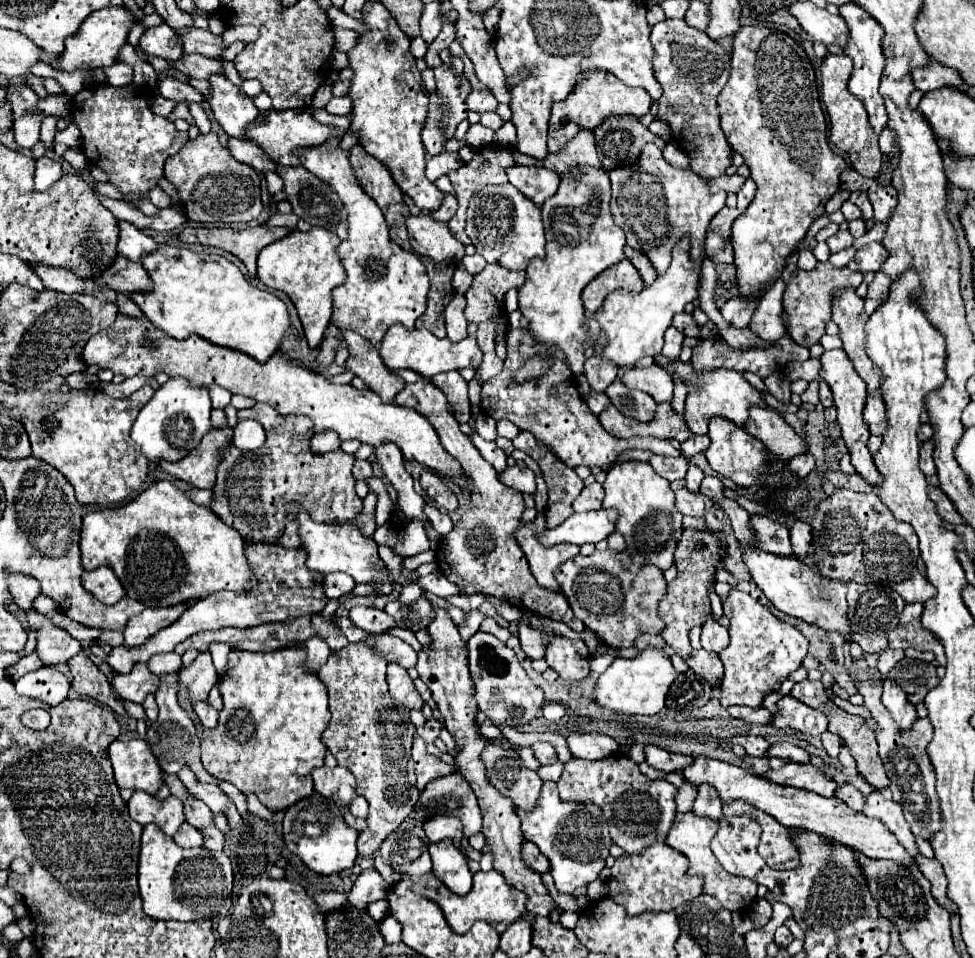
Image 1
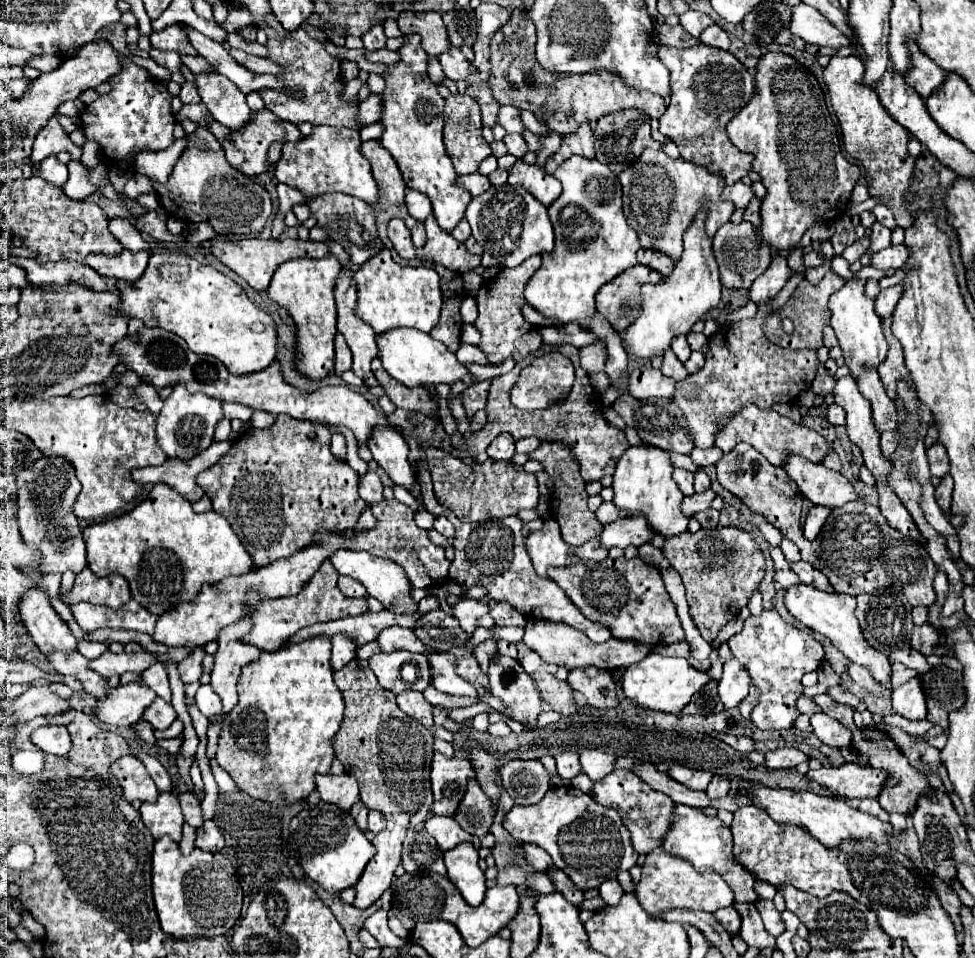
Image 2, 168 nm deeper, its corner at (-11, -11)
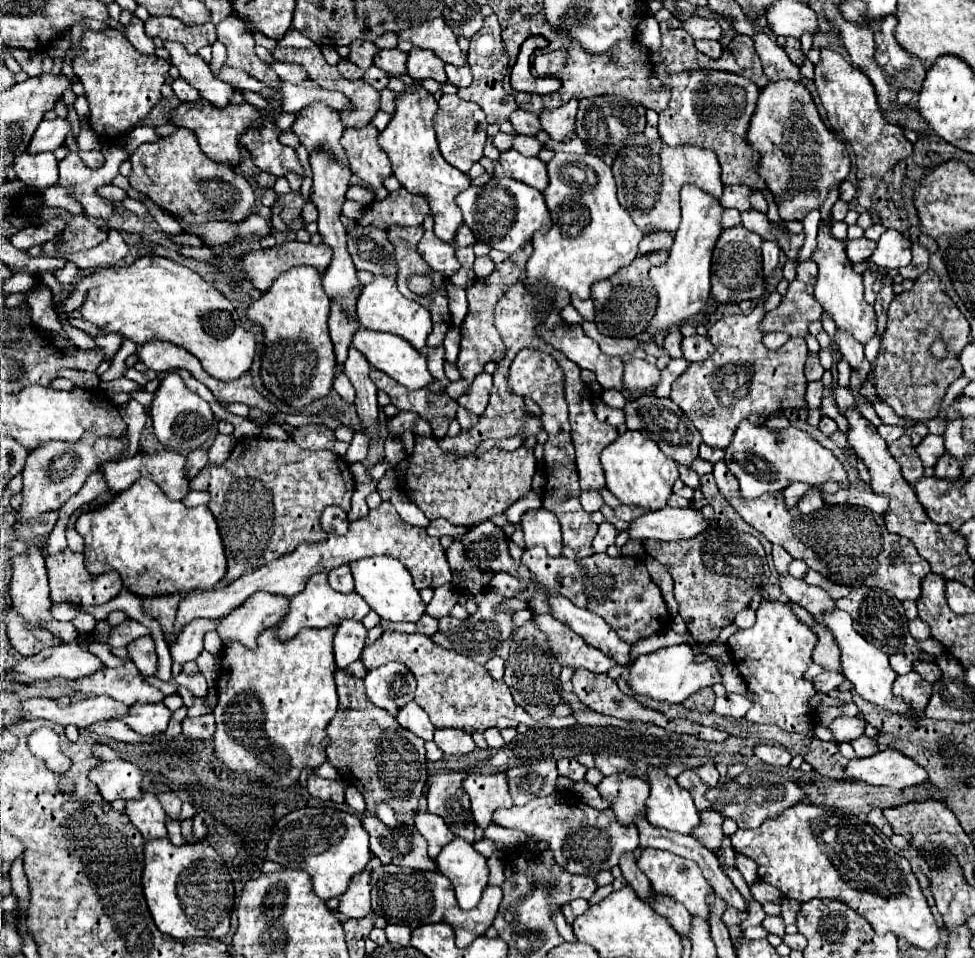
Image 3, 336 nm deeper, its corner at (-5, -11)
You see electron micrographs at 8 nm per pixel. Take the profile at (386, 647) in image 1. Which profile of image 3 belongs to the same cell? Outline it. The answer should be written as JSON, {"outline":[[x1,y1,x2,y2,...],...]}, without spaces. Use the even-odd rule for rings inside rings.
{"outline":[[388,662,376,670,370,670,364,676,364,684,372,704,386,708,392,716,396,716,400,706,414,700,416,678,402,662]]}

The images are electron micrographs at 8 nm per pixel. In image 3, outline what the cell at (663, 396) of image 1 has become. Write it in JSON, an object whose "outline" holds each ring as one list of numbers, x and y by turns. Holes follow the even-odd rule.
{"outline":[[634,358,630,362,626,362,624,366,624,388,630,394,638,394,638,392,646,392,650,388,656,386,656,382,660,382,660,370,640,358]]}

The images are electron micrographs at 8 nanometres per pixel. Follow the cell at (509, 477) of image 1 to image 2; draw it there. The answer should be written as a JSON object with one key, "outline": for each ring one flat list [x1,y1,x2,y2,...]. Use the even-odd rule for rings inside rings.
{"outline":[[428,448,426,462,430,466,436,500,448,510,452,510,462,522,484,522,490,518,506,518,514,516,518,510,534,508,538,504,540,494,536,476,524,472,522,466,516,466,512,462,488,458,484,464,476,462,474,466,470,466,440,448]]}

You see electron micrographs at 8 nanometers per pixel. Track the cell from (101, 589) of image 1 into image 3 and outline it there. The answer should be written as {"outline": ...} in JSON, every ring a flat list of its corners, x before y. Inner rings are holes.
{"outline":[[68,548,62,554,46,558,46,570,48,570,48,582,50,582,50,600,54,604,70,602,76,606,96,606,96,604,104,604,104,602,116,598,120,594,120,590,124,588,120,574,106,572,100,576,92,576,84,568,84,556,70,552]]}

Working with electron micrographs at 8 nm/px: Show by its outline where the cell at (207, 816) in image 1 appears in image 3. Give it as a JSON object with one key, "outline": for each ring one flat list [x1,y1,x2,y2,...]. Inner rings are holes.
{"outline":[[164,792,164,794,158,794,158,798,160,798,160,802,162,802,162,806,164,806,166,814,168,814,170,818,174,818,174,820,180,820,182,800,180,800,176,794,172,794,172,792]]}

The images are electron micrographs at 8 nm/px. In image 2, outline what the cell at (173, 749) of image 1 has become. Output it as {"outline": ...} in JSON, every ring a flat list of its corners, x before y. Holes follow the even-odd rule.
{"outline":[[196,646,190,650,190,654,178,662,178,670,182,676,182,682,194,682,202,676,202,658,206,656,204,646]]}

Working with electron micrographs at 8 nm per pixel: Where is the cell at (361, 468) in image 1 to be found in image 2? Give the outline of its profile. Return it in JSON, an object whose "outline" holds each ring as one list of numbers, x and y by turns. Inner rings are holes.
{"outline":[[366,472,360,478,360,496,370,506,384,500,384,496,382,496,382,482,380,482,380,478,378,478,376,472]]}

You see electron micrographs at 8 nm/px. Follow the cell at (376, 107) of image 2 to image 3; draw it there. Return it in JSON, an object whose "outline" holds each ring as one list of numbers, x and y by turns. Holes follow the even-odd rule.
{"outline":[[382,90,380,92,380,110,382,112,388,112,388,114,392,114,394,112,394,92,392,90]]}

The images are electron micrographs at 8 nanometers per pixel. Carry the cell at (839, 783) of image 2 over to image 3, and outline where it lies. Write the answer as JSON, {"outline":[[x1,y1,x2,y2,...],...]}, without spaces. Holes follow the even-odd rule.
{"outline":[[882,750,870,758,854,758,848,762,844,774,872,786,898,790,918,786,928,780,926,770,898,750]]}

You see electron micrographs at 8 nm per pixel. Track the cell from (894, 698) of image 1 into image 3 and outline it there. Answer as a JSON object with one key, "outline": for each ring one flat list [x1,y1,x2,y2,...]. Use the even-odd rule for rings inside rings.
{"outline":[[908,672,904,676,898,676,894,682,894,694,904,698,908,706,916,712,922,712,928,704,928,698,932,696,932,684,926,682,920,674]]}

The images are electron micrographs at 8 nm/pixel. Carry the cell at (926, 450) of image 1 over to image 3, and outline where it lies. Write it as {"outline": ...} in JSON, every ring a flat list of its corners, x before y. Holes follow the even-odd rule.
{"outline":[[928,434,920,442,920,446,916,446,916,452,918,452,920,460,924,462,924,466,936,466,936,462,944,456,944,440,942,440,942,436]]}

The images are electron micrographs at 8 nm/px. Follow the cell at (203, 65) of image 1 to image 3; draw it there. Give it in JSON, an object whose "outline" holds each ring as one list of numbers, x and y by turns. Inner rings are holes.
{"outline":[[132,18,130,24,126,26,126,38,132,42,132,46,134,46,138,52,142,52,142,54,146,54,146,56,152,56,152,54,156,52,154,40,146,36,146,32,144,32,144,22,138,20,138,18]]}

